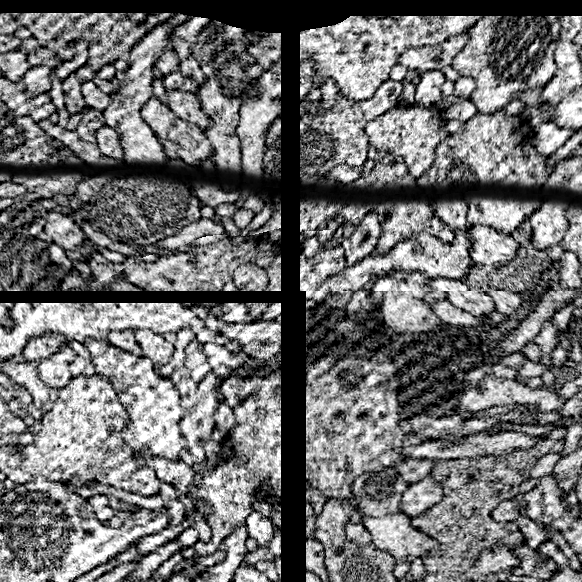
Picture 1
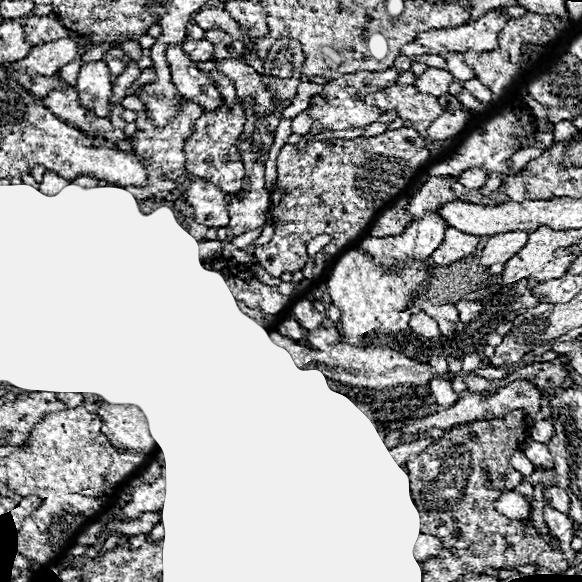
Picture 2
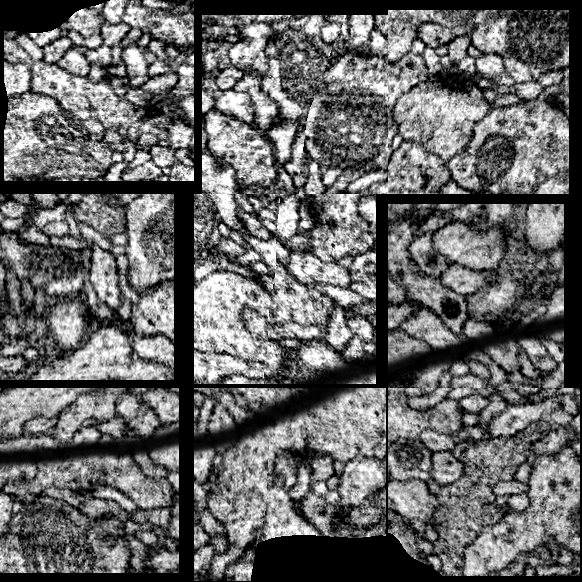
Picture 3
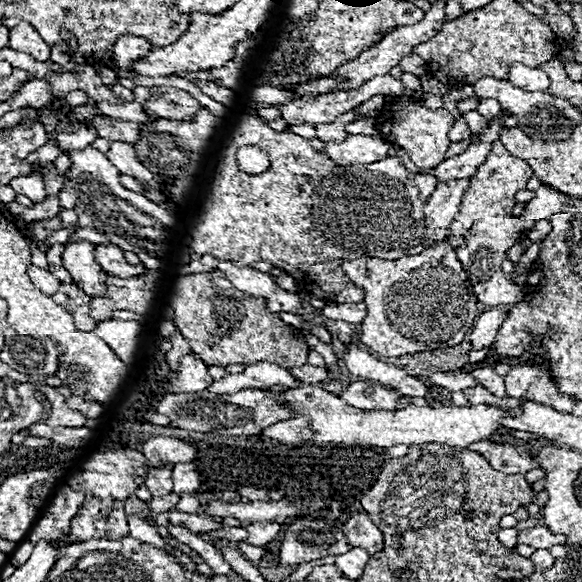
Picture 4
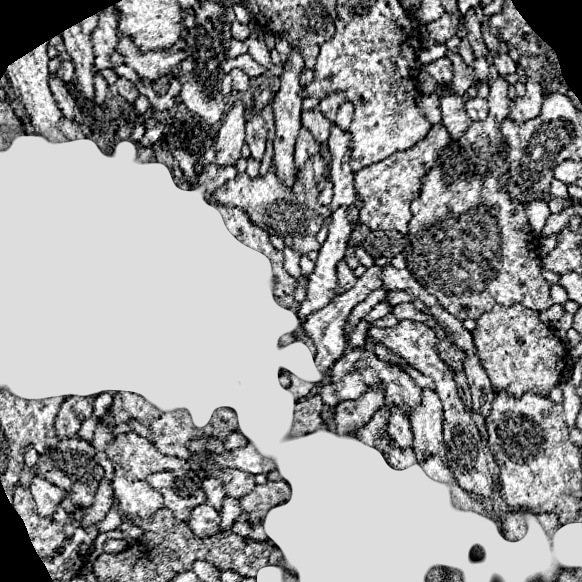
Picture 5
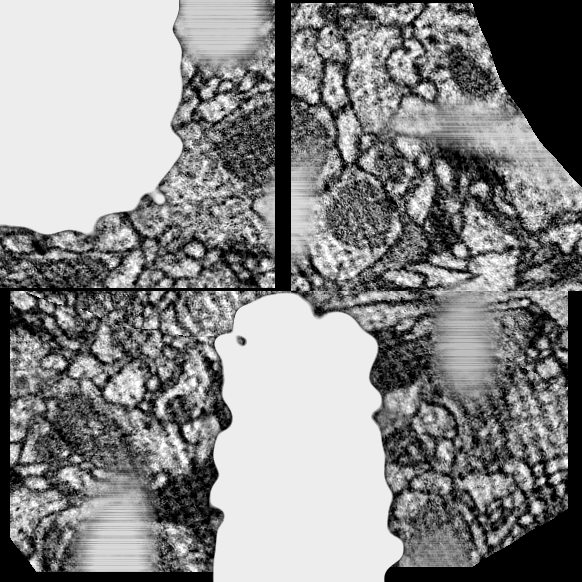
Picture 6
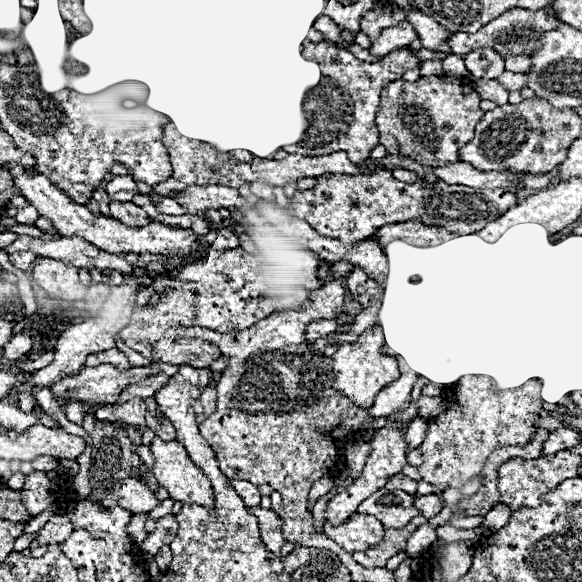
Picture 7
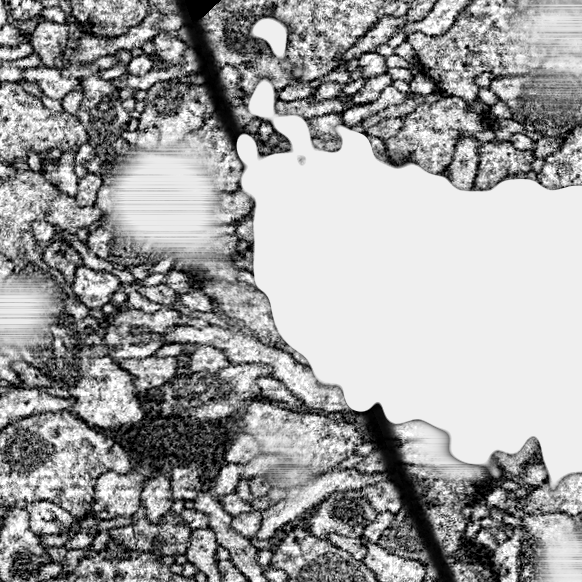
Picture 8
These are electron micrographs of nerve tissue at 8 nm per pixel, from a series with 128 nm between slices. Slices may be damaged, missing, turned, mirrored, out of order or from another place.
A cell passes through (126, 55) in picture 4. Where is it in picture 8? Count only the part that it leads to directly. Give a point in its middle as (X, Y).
(170, 49)

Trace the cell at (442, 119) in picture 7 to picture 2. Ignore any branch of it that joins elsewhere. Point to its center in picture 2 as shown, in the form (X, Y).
(417, 108)

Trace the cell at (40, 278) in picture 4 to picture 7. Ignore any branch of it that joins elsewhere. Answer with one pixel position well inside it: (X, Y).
(23, 260)

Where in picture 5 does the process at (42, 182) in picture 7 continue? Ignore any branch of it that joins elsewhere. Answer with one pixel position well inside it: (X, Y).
(287, 105)

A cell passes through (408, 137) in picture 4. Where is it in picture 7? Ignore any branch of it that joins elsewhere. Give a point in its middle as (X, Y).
(530, 137)

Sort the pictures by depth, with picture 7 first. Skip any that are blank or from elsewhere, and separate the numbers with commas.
7, 5, 3, 1, 2, 8, 6, 4

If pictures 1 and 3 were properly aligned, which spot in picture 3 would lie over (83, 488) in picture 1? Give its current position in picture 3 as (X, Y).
(98, 504)

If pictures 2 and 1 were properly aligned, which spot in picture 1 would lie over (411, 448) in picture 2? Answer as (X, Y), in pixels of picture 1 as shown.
(435, 444)

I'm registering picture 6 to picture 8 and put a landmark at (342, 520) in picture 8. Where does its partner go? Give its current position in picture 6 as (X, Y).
(415, 459)

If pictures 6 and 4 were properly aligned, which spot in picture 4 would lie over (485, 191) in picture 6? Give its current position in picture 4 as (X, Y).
(557, 331)

